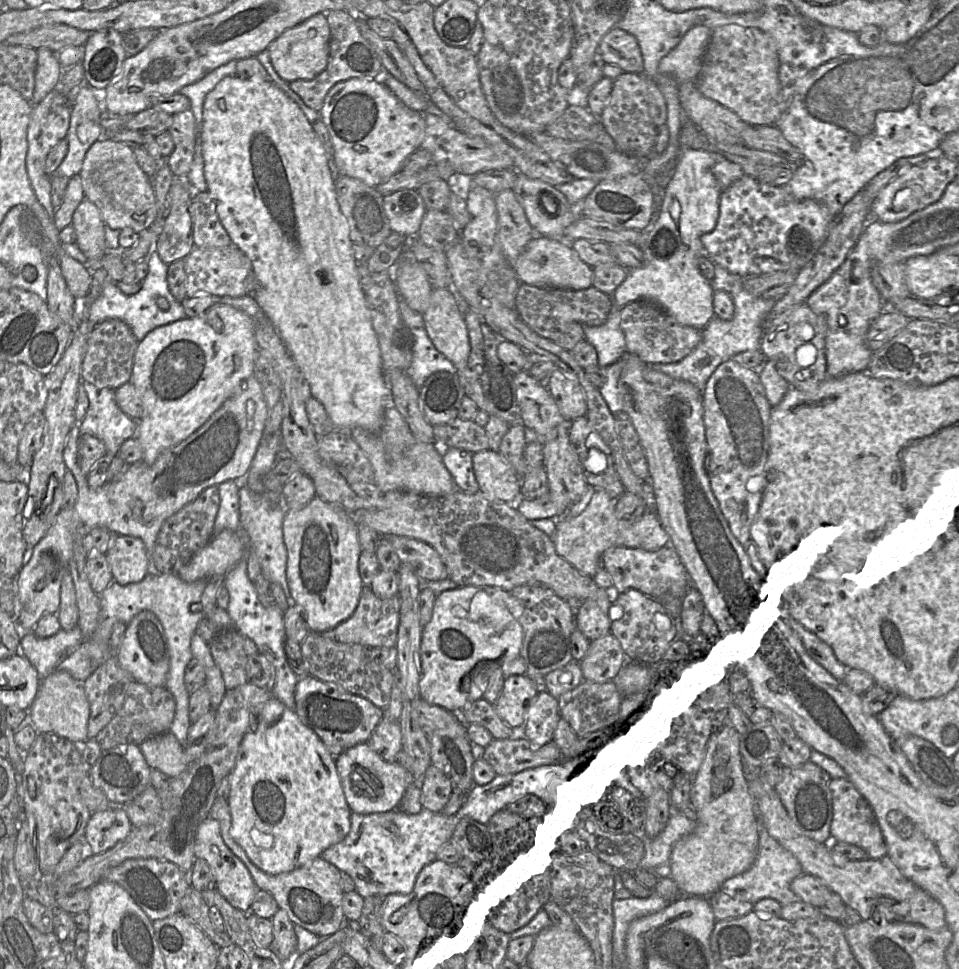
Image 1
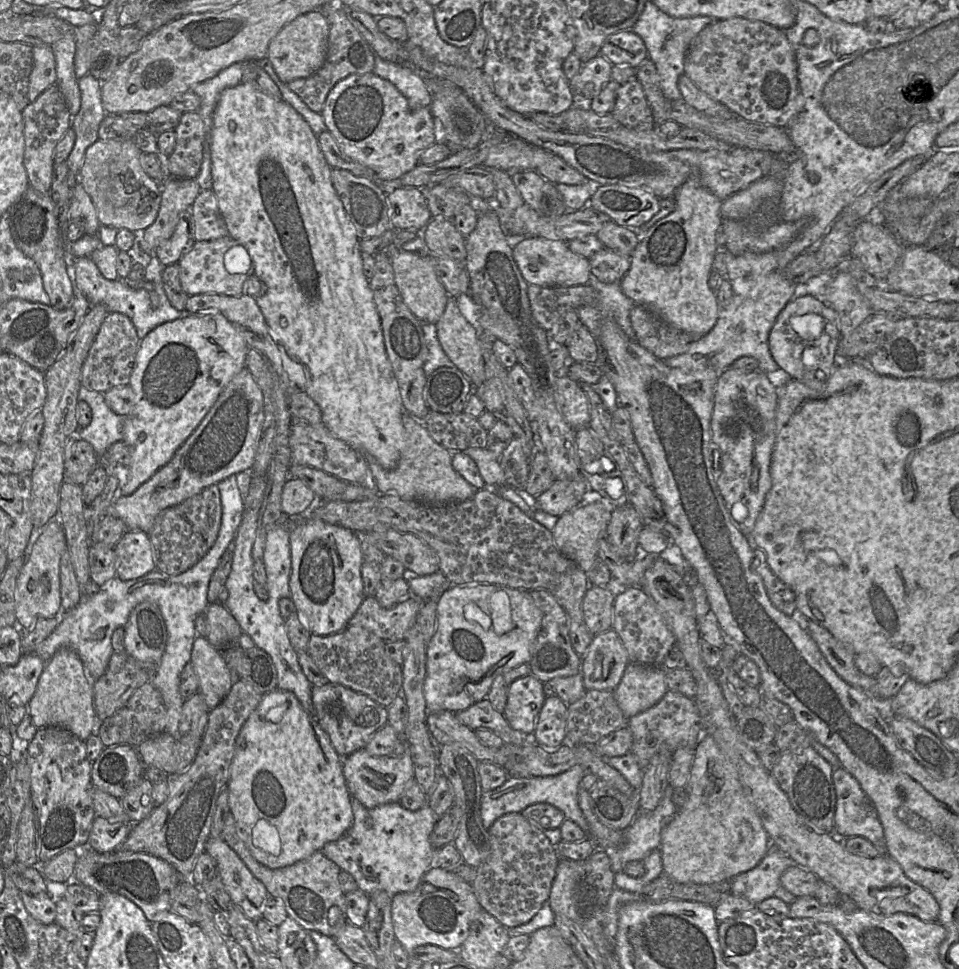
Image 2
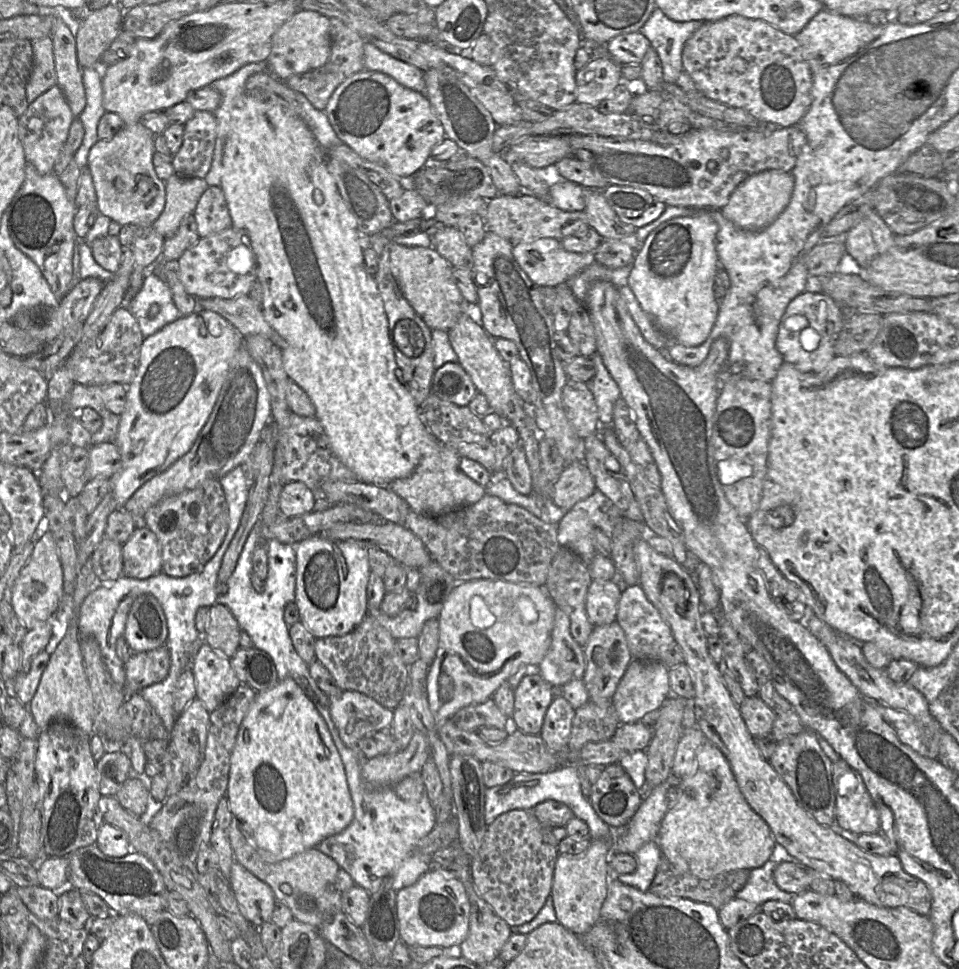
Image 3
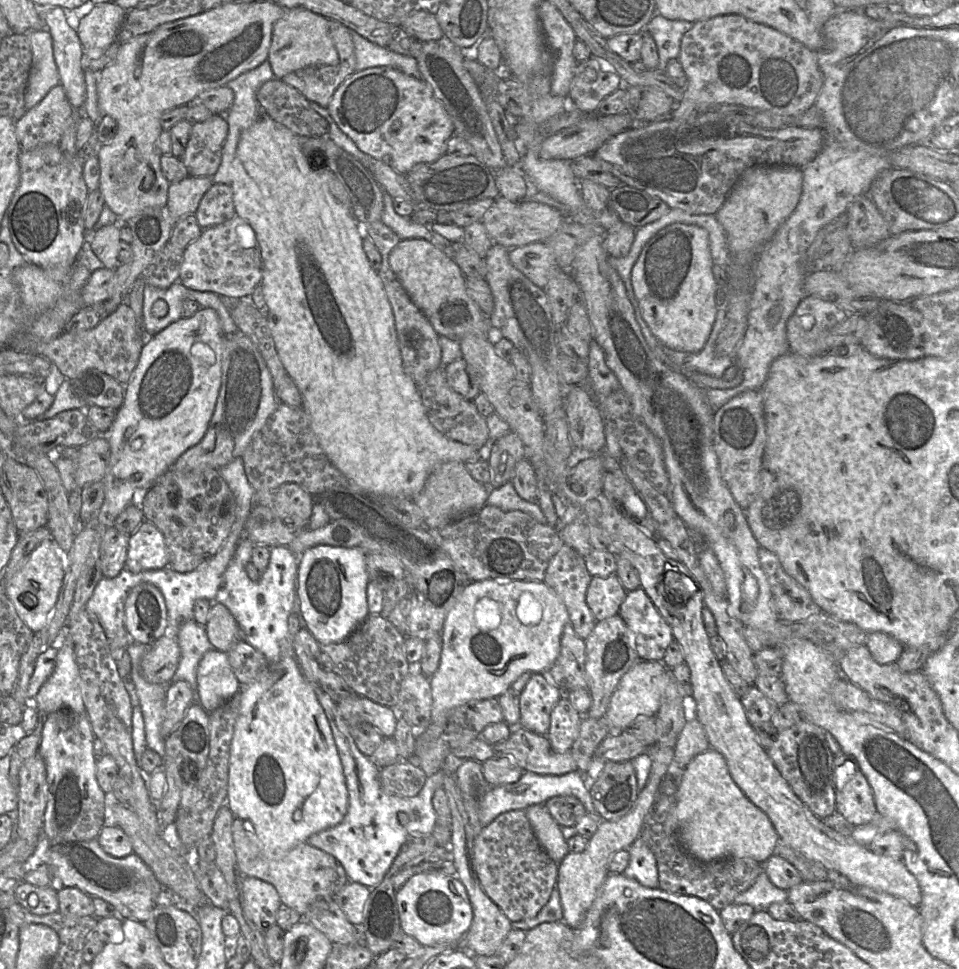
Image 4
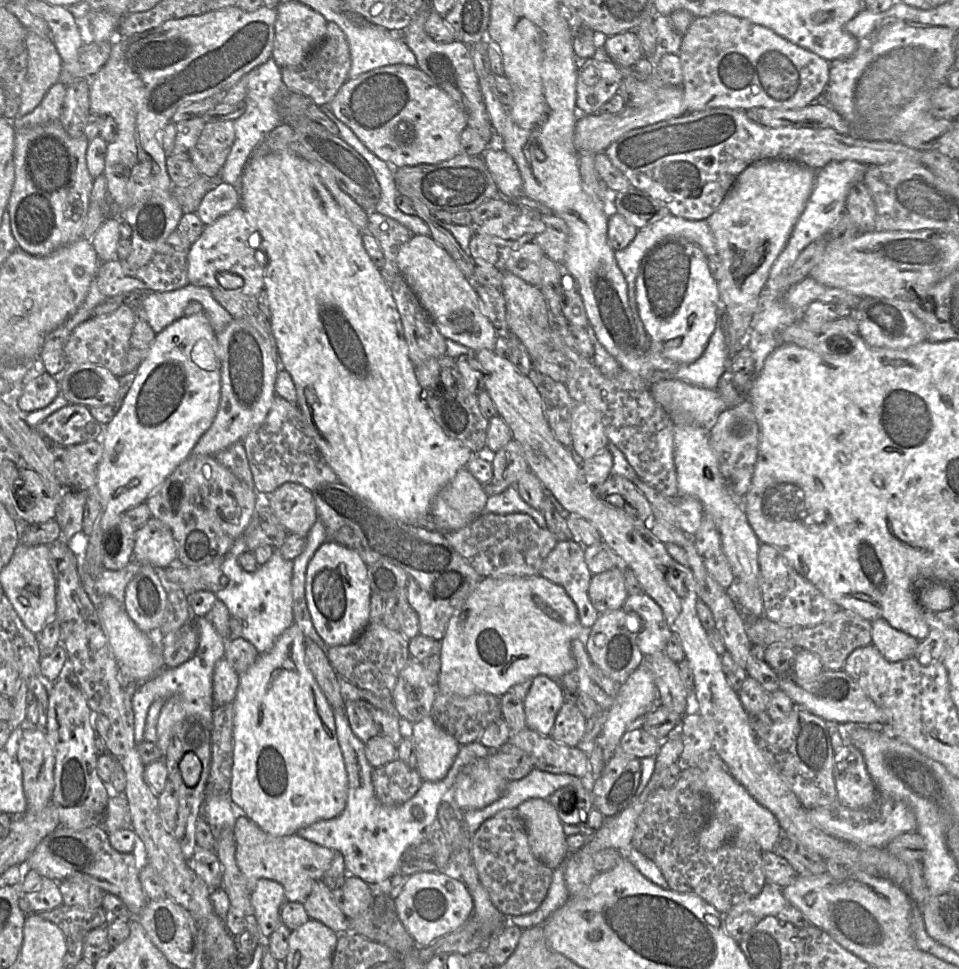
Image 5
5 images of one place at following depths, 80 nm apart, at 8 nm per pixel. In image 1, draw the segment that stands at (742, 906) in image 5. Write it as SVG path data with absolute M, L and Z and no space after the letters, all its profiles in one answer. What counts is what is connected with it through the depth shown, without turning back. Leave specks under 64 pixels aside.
M761 822L757 823L759 839L756 860L745 872L725 880L720 889L735 898L752 904L765 898L774 899L782 906L801 901L790 888L791 882L804 873L800 863L792 853L770 836L770 834L762 827Z

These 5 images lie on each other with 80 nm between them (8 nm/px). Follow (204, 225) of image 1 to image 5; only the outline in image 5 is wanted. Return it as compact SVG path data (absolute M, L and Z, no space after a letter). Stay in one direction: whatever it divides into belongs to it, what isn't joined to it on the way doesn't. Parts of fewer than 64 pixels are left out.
M216 180L215 186L206 193L196 212L206 226L237 206L240 206L240 195L237 187Z

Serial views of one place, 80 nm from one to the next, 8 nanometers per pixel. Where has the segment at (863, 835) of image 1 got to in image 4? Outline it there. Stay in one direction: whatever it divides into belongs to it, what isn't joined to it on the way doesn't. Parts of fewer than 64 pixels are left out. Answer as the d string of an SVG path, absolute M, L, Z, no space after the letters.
M844 753L834 755L833 769L838 768L849 760L855 765L852 777L841 788L837 784L838 778L834 778L836 811L850 825L860 826L870 823L879 814L872 789L854 758Z

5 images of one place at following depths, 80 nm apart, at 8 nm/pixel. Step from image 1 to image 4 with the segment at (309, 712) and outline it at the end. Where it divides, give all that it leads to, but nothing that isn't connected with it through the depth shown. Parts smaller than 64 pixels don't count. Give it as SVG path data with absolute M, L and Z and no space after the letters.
M364 696L344 699L338 702L337 706L349 728L368 722L384 737L393 737L397 718L391 707L381 705Z

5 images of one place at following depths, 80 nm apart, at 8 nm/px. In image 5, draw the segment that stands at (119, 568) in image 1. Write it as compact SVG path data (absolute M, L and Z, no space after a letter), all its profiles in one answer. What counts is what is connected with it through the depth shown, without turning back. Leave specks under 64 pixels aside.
M150 518L136 530L132 561L161 570L177 564L176 543L165 523Z

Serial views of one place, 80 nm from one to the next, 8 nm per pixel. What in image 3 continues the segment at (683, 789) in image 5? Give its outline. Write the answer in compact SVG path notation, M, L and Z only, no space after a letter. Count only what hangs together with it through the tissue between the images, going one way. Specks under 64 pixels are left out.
M662 856L659 862L657 873L649 888L649 891L660 897L686 898L696 902L710 904L716 909L720 909L747 883L750 875L749 869L738 869L720 874L711 879L701 879L690 874L682 874L674 869L672 864Z

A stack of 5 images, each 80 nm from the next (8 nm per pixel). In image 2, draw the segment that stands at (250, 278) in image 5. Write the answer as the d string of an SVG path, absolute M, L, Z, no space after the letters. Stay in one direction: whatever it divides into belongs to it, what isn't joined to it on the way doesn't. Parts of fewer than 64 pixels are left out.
M230 235L211 240L199 241L194 244L189 252L187 252L178 262L180 268L180 282L183 290L191 297L199 294L219 294L227 296L240 296L244 294L244 284L246 280L254 275L253 263L252 268L244 274L230 274L224 265L224 255L234 246L239 245L239 242L233 239Z

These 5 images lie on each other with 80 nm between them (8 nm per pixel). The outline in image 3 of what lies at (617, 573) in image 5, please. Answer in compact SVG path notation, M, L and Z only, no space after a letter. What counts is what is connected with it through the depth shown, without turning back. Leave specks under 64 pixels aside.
M592 579L586 594L586 611L594 627L616 620L623 585L616 580Z

